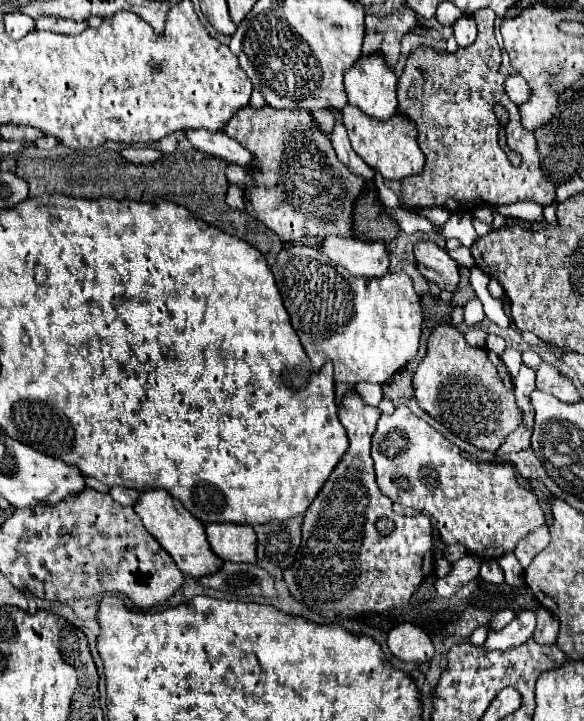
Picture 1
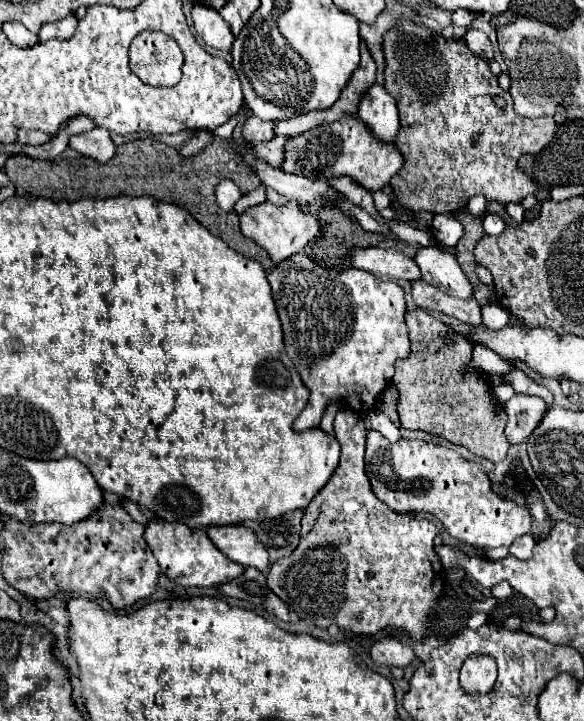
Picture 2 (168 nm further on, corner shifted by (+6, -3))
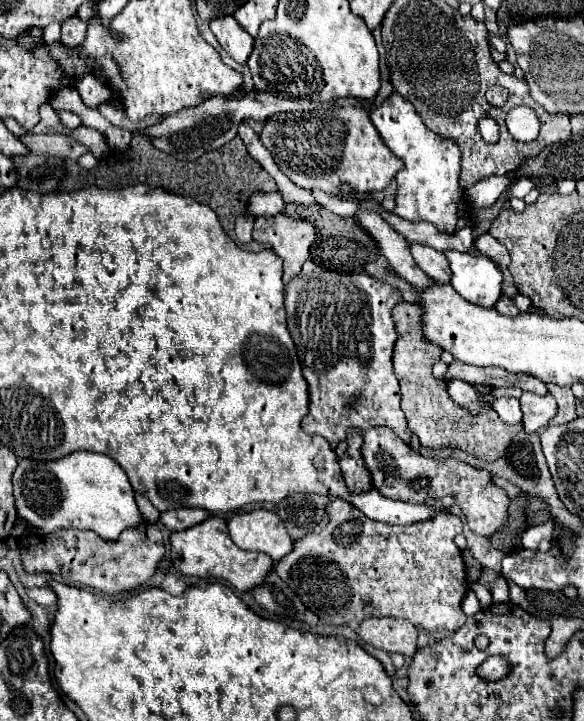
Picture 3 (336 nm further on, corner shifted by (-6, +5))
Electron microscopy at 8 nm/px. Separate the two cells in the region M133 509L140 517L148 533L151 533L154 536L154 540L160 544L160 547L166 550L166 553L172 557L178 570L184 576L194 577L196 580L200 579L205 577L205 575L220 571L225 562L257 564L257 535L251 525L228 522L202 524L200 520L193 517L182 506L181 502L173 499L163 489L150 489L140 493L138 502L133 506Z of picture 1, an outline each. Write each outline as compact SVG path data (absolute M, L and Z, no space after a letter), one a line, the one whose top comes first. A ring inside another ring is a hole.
M150 489L140 493L138 502L133 506L133 509L140 517L148 533L151 533L154 540L160 544L160 547L172 557L178 570L184 576L194 577L197 580L205 577L205 575L217 573L222 569L225 561L220 559L210 548L205 532L205 524L193 517L182 506L182 503L173 499L166 490Z
M239 523L205 524L212 551L225 562L257 564L257 535L253 526Z

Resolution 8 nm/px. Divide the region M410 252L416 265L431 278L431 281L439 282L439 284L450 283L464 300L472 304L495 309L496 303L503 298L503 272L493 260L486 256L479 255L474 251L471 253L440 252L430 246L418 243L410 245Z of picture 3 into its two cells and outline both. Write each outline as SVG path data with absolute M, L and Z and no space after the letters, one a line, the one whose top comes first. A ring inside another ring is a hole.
M418 243L410 245L410 252L416 265L431 278L431 281L439 284L447 284L451 281L452 269L449 269L449 260L444 252Z
M472 251L444 252L452 269L449 281L454 290L472 304L484 308L495 309L495 305L503 298L503 272L490 258Z

